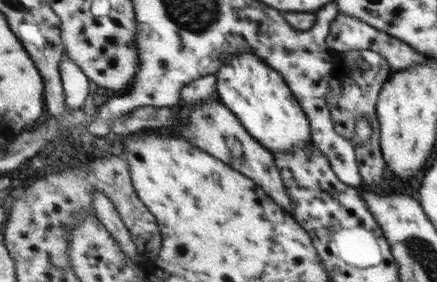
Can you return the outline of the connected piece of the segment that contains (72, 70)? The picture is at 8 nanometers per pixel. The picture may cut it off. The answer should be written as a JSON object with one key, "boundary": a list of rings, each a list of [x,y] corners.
{"boundary":[[[68,54],[63,58],[61,69],[68,106],[76,110],[85,108],[84,104],[88,102],[92,94],[92,79]]]}

